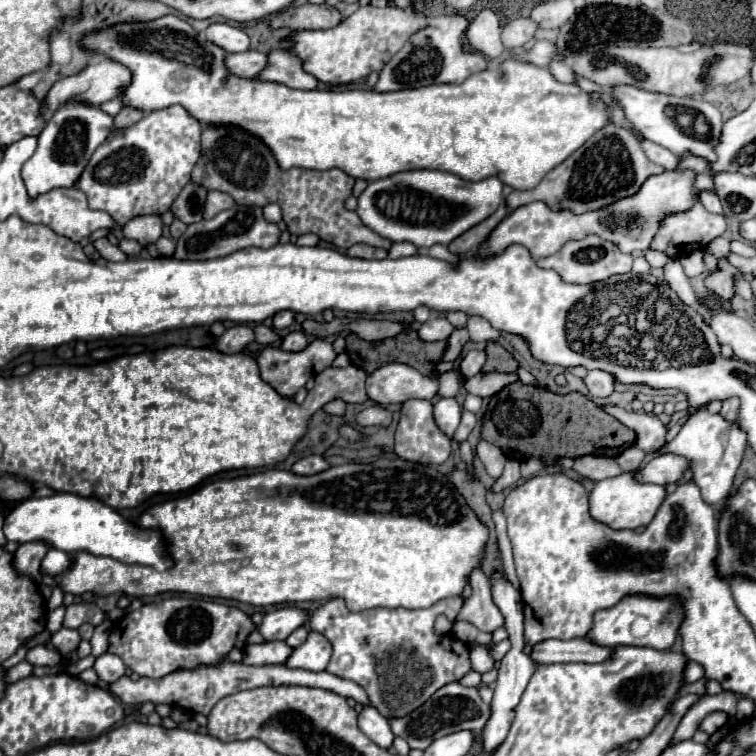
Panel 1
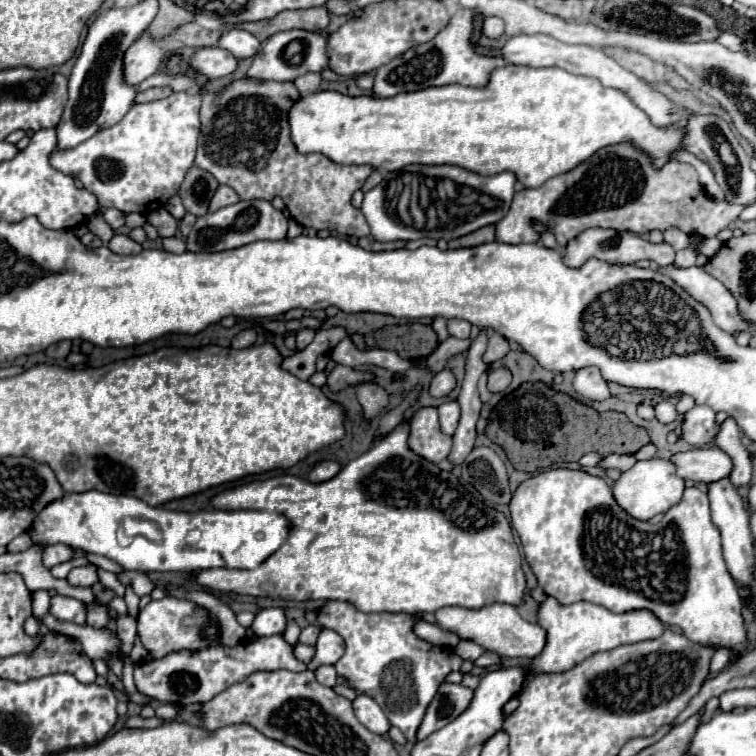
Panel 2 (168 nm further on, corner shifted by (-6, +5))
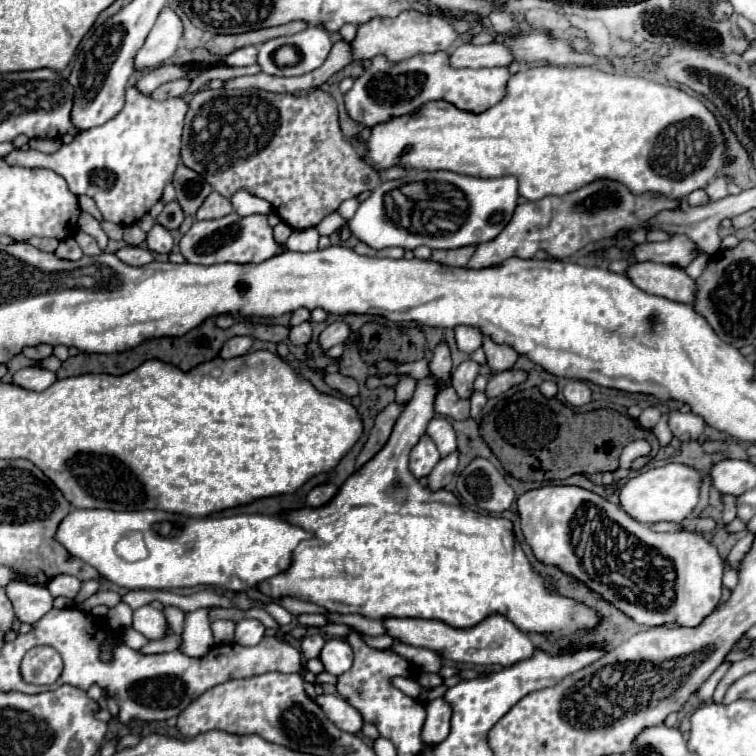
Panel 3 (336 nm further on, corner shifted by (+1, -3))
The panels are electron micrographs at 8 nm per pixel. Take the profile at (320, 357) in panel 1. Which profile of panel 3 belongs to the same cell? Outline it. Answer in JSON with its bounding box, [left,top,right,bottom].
[318,321,350,349]

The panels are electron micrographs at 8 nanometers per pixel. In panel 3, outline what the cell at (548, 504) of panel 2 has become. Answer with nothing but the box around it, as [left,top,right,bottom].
[518,487,722,627]

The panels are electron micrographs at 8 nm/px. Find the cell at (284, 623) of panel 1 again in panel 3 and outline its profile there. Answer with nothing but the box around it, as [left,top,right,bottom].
[234,619,264,645]

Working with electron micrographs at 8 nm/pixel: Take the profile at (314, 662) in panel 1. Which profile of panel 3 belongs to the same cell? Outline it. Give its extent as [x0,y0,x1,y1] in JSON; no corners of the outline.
[320,639,354,675]

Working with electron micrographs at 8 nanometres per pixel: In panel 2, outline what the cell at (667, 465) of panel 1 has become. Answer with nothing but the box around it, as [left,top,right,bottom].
[669,447,731,483]

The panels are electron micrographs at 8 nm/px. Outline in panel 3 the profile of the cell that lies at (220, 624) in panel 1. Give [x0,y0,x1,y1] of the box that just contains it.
[132,605,168,641]

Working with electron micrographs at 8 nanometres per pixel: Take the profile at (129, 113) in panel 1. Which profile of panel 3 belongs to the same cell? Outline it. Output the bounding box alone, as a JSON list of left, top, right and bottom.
[150,77,190,99]

